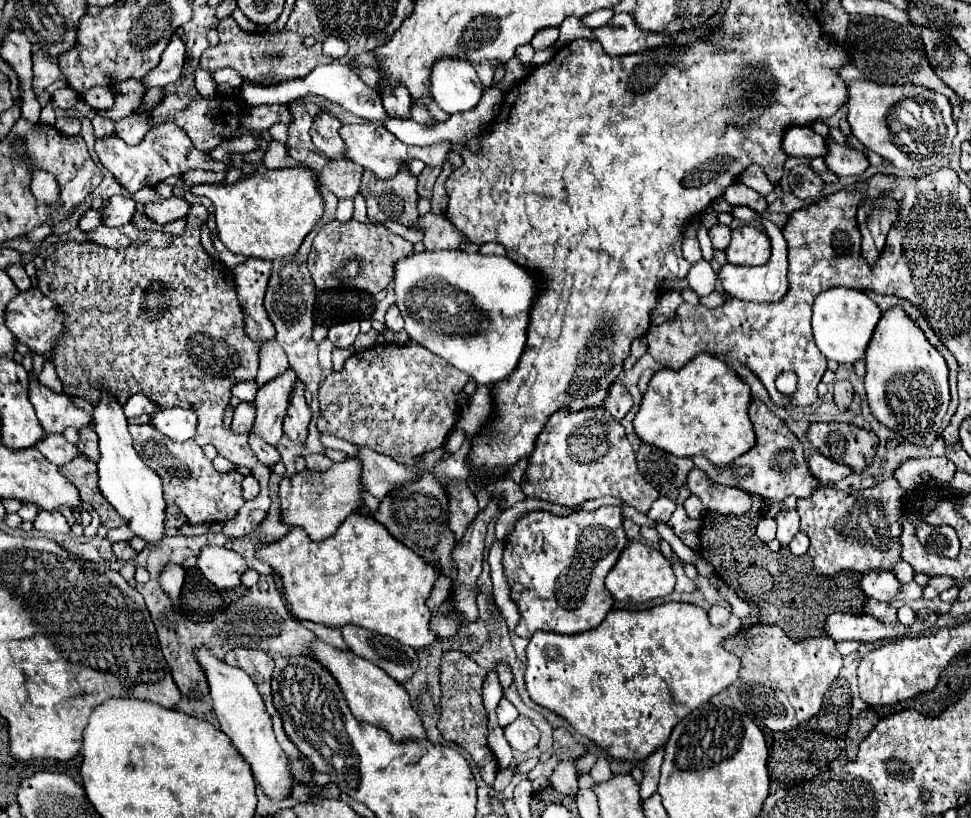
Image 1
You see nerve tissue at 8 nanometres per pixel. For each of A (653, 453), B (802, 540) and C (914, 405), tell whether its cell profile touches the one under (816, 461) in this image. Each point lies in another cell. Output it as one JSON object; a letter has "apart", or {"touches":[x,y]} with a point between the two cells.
{"A":"apart","B":"apart","C":"apart"}

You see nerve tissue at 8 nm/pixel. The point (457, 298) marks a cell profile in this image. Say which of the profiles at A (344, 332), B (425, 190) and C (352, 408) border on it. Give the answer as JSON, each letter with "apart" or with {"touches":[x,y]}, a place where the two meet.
{"A":"apart","B":"apart","C":{"touches":[441,357]}}

